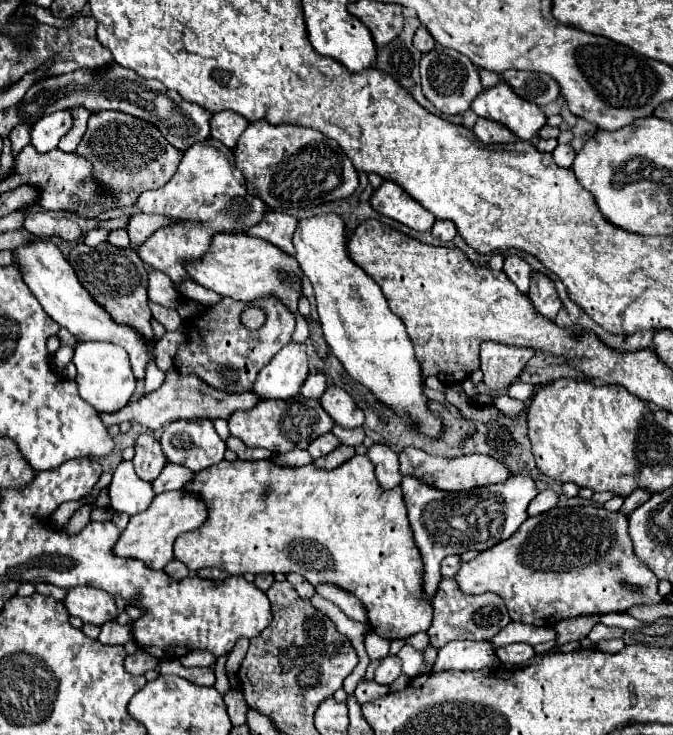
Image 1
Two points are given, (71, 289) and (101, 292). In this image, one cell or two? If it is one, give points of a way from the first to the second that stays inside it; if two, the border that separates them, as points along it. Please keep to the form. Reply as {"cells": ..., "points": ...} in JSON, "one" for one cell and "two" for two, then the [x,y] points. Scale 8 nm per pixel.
{"cells":"two","points":[[67,258],[72,268],[74,268],[80,284],[87,290],[87,293],[90,293],[94,302],[106,310],[114,319],[114,322],[123,326]]}

